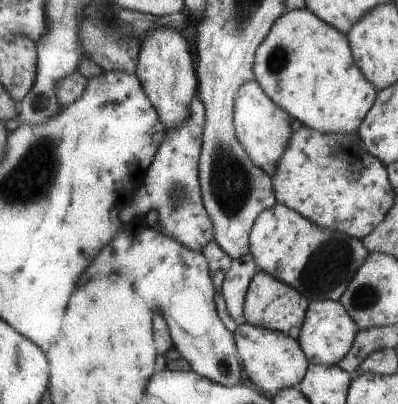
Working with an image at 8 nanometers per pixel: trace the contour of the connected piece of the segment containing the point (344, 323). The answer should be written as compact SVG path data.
M313 301L307 307L305 321L299 333L299 347L305 353L309 365L337 365L345 353L351 349L355 333L359 331L357 323L347 315L345 307L339 301Z

